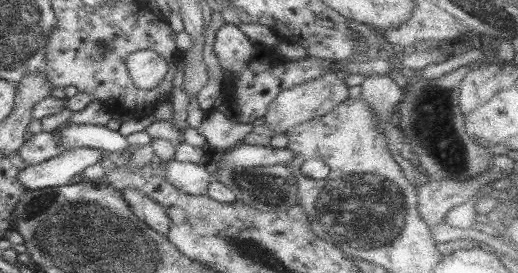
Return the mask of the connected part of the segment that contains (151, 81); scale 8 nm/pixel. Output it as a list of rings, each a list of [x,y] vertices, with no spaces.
[[[149,49],[134,52],[125,62],[129,76],[138,90],[147,91],[162,84],[169,71],[166,60]]]

